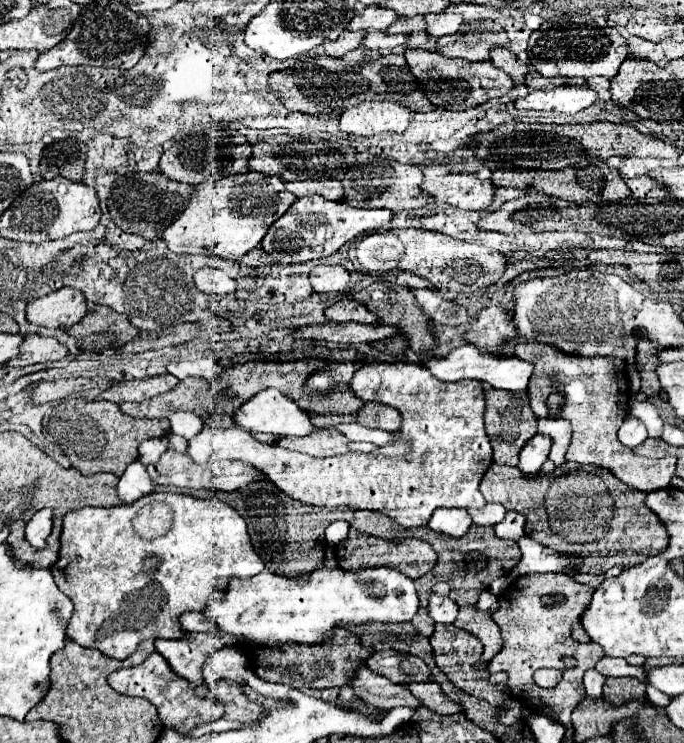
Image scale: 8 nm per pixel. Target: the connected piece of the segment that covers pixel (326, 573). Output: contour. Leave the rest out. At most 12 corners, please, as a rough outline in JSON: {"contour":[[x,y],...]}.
{"contour":[[389,566],[229,580],[205,614],[239,640],[323,644],[345,624],[411,622]]}

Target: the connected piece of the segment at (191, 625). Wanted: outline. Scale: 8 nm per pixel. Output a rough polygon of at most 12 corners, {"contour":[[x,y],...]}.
{"contour":[[203,612],[181,616],[189,632],[213,632],[217,626]]}

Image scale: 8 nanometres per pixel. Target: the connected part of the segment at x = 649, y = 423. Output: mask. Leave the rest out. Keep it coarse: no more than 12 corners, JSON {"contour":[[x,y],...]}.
{"contour":[[631,402],[629,414],[647,426],[651,438],[663,436],[663,420],[651,402]]}

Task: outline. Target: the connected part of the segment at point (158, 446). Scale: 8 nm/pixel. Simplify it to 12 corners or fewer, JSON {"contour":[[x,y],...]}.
{"contour":[[167,438],[139,446],[139,460],[149,466],[169,448]]}

